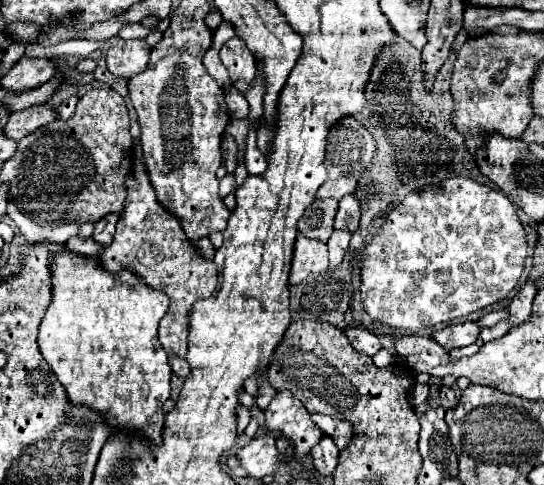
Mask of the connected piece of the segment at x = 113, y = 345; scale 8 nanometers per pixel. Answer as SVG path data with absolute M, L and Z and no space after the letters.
M58 254L50 264L52 270L52 304L40 324L38 346L54 370L60 384L66 388L74 406L86 406L104 416L104 422L114 432L136 432L148 444L162 444L162 406L170 398L168 354L158 342L158 324L168 308L168 296L154 292L136 274L110 274L102 270L96 258Z

